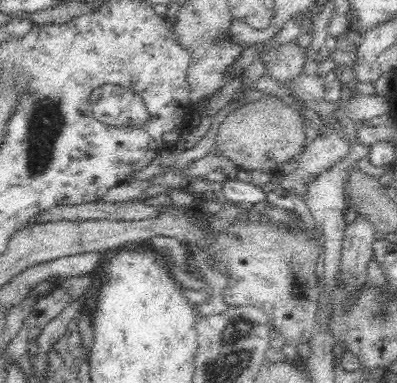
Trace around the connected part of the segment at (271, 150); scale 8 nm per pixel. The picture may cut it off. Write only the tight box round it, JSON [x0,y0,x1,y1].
[215,98,305,172]

